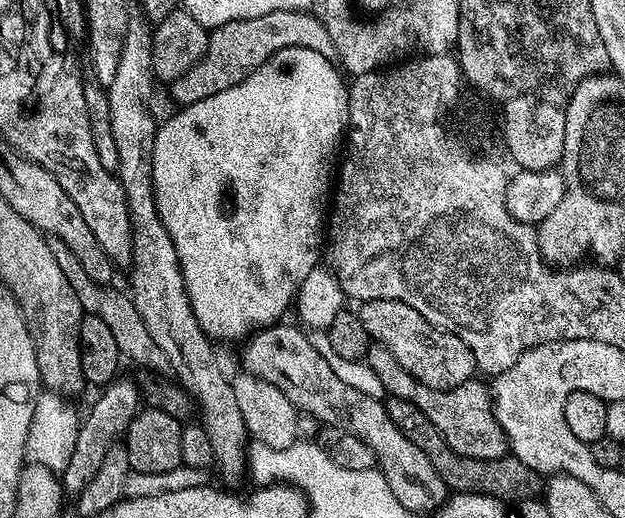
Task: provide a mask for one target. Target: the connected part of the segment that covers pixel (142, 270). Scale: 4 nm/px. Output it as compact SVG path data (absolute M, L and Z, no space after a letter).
M143 17L129 18L118 69L114 81L106 89L110 101L110 129L114 129L114 145L118 149L118 178L128 202L132 233L130 298L142 321L146 321L150 337L154 337L162 353L170 357L171 374L198 404L198 415L204 418L202 426L214 445L218 467L228 475L236 475L246 467L246 448L250 442L247 423L234 397L232 375L224 368L216 352L217 344L205 333L198 317L194 315L174 241L162 223L156 204L152 162L158 119L152 116L153 30L149 20Z

